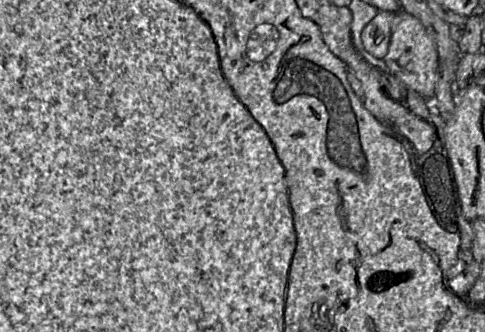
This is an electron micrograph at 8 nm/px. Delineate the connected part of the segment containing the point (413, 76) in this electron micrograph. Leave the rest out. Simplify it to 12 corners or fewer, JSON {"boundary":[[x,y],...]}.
{"boundary":[[395,13],[385,71],[433,98],[438,53],[419,19]]}

